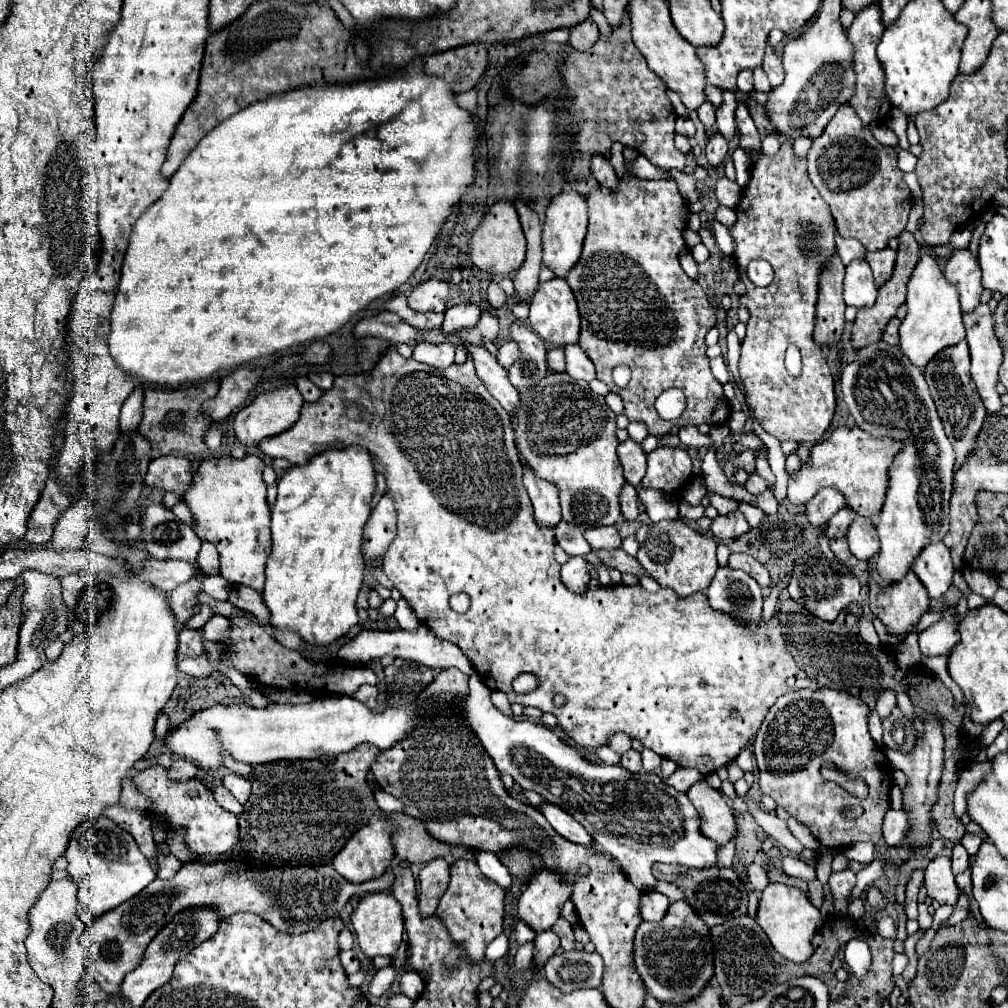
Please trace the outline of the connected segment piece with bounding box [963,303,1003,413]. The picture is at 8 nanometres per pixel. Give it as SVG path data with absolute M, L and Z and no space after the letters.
M981 303L977 309L973 309L973 313L963 313L963 323L967 329L967 343L971 349L971 377L987 407L987 413L997 413L1001 409L1001 401L999 401L999 393L995 391L995 383L997 383L997 371L1001 367L1003 353L993 333L993 315L989 311L989 305Z

